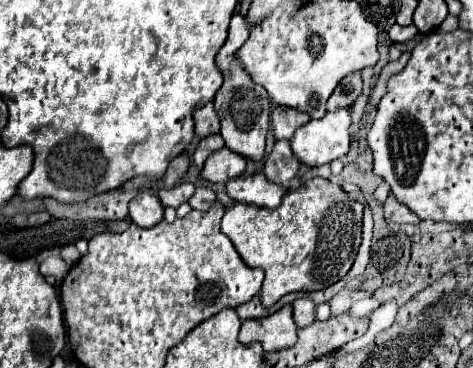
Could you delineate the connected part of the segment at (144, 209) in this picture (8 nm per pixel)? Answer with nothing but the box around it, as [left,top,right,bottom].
[129,190,163,228]

